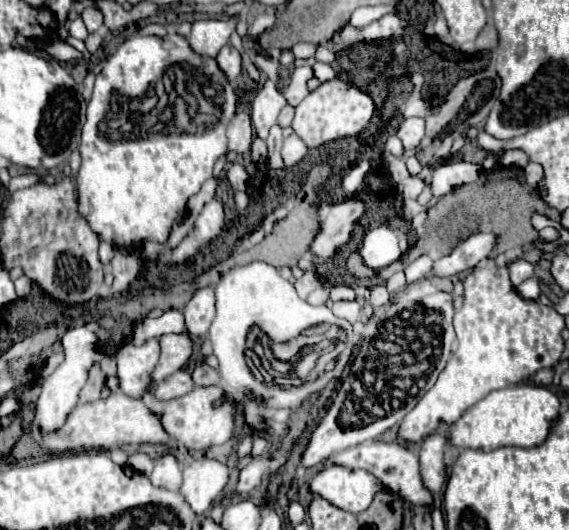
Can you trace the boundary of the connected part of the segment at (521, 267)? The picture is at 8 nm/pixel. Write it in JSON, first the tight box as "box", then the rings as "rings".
{"box":[509,260,533,286],"rings":[[[513,260],[509,264],[509,274],[511,274],[511,282],[513,286],[519,286],[523,280],[533,276],[533,266],[525,260]]]}

